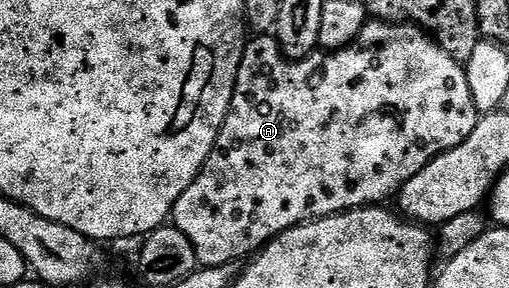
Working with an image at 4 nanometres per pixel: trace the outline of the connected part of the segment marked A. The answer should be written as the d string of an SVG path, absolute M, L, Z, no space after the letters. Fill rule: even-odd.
M372 19L364 24L361 34L349 48L334 50L316 50L303 60L289 60L279 51L274 35L259 34L256 40L248 39L243 46L243 57L235 75L235 89L231 105L227 111L225 122L217 134L217 142L197 174L197 178L177 198L175 208L170 214L174 227L189 238L195 251L196 261L204 268L233 264L242 261L242 256L250 257L258 253L263 245L281 235L283 232L296 228L308 220L320 220L326 216L338 216L341 212L351 212L354 208L369 208L382 205L387 199L394 197L410 176L417 174L440 152L453 150L477 126L481 113L469 94L467 69L460 61L453 59L439 44L431 39L418 24L406 22L384 22Z

